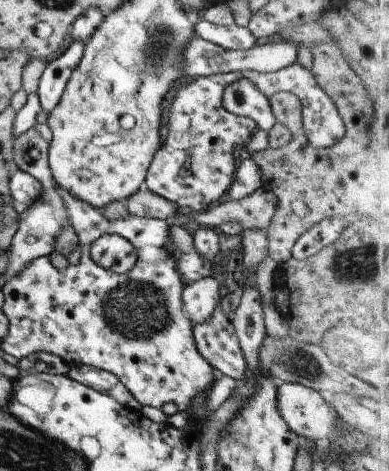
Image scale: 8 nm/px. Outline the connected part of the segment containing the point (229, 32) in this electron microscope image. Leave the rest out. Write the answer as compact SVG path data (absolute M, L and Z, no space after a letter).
M203 18L195 20L195 36L227 50L248 50L257 42L257 38L249 32L248 28L235 23L217 26L206 22Z

